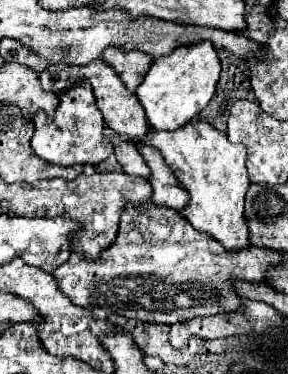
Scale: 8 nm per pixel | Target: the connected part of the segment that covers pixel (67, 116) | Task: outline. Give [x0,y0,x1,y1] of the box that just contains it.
[32,83,112,165]

